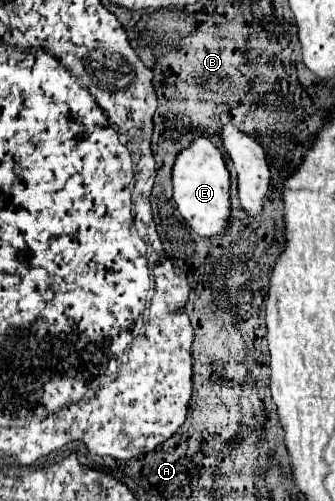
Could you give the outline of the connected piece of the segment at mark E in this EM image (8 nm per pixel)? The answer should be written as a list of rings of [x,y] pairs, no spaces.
[[[206,135],[194,137],[194,141],[176,155],[172,165],[172,185],[180,215],[198,235],[210,239],[224,233],[230,217],[230,173],[220,149]]]

